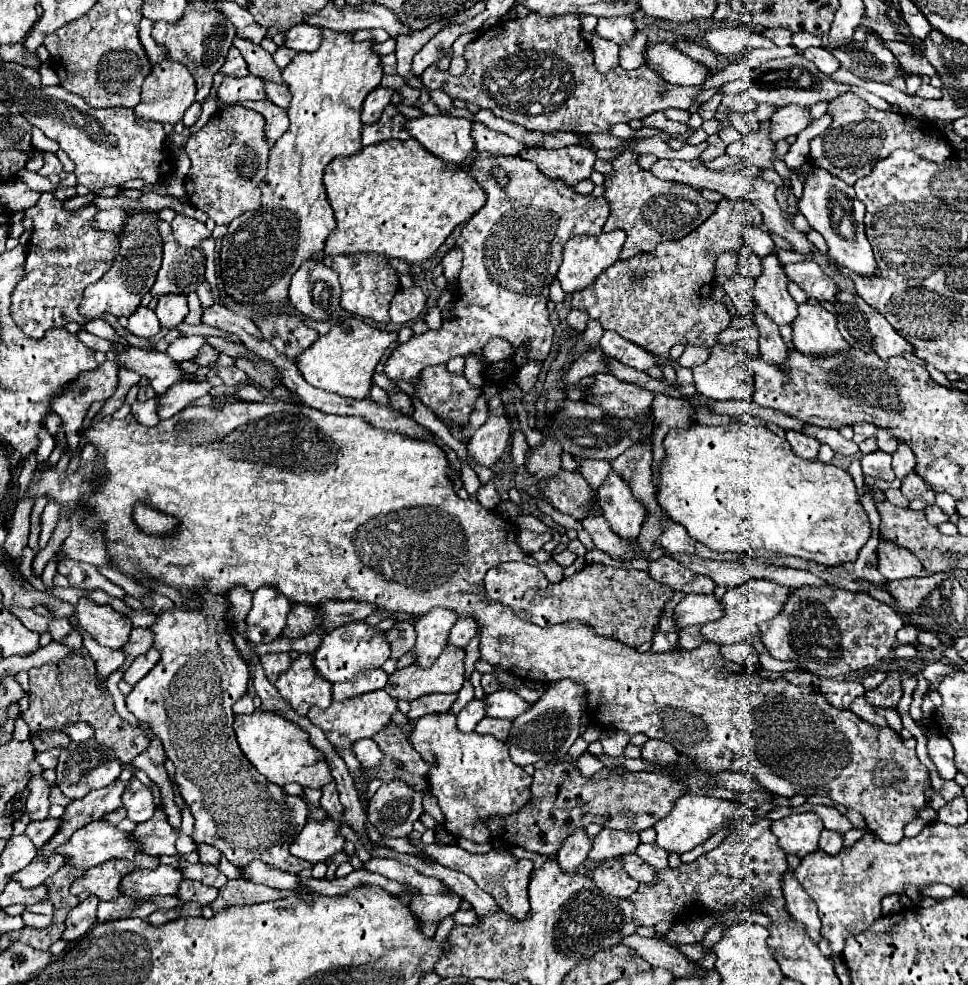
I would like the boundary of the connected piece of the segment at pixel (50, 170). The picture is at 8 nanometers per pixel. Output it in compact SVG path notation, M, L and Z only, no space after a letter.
M45 152L45 164L43 164L43 168L39 170L39 174L41 174L41 176L61 174L61 170L63 170L63 166L61 166L59 158L57 158L53 152Z

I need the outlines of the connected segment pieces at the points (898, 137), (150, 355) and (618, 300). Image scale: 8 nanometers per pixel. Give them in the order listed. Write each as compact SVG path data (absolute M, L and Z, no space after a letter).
M845 92L827 106L827 114L833 118L829 128L815 136L811 140L811 164L827 170L829 174L841 178L849 186L853 186L863 174L869 174L869 170L883 158L887 158L891 152L905 148L911 152L917 152L925 160L931 162L945 162L951 156L951 146L947 144L945 136L927 120L915 120L911 116L899 114L899 112L883 112L873 106L869 106L859 96Z
M125 346L117 348L117 352L109 350L105 356L107 360L115 360L119 368L127 368L149 378L149 384L157 394L165 394L173 382L185 378L185 374L177 368L177 362L157 350Z
M721 200L717 210L685 238L661 242L653 252L617 260L591 286L571 294L571 308L587 312L603 330L613 330L657 356L667 354L673 344L709 348L731 322L725 304L713 298L715 260L725 252L739 254L743 228L755 220L761 226L761 212L751 204Z

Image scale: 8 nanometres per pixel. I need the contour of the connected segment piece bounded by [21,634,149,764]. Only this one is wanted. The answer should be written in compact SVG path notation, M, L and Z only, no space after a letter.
M77 634L77 638L75 638L77 654L73 658L59 662L59 664L49 664L49 666L29 670L29 682L31 682L29 698L31 698L31 702L29 702L29 708L25 712L21 712L21 718L27 722L33 736L41 736L47 730L49 732L63 732L65 726L83 720L95 730L99 744L103 744L105 738L109 738L107 748L111 748L115 752L117 760L121 764L133 762L133 758L141 750L145 750L145 746L149 744L149 738L145 732L139 730L139 726L131 726L115 712L111 694L105 690L105 686L103 686L103 690L99 688L95 662L91 658L83 658L79 648L81 648L81 638Z

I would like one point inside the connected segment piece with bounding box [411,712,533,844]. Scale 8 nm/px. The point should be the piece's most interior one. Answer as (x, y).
(472, 776)

